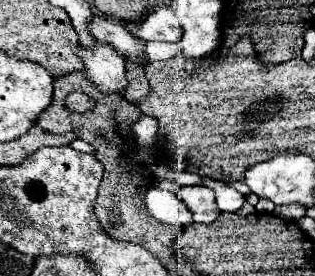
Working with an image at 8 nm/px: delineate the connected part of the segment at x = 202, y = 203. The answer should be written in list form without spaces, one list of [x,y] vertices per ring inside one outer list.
[[[159,179],[155,183],[155,187],[173,191],[185,203],[185,207],[193,213],[193,219],[197,223],[213,223],[219,217],[219,213],[221,213],[217,209],[217,205],[215,205],[215,193],[209,187],[201,187],[201,185],[179,187],[173,181],[169,181],[169,179]]]

